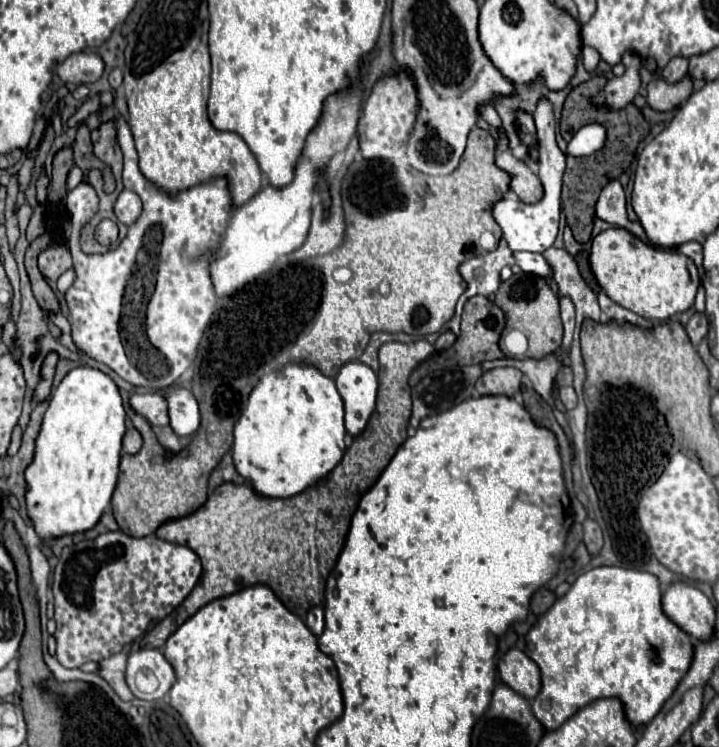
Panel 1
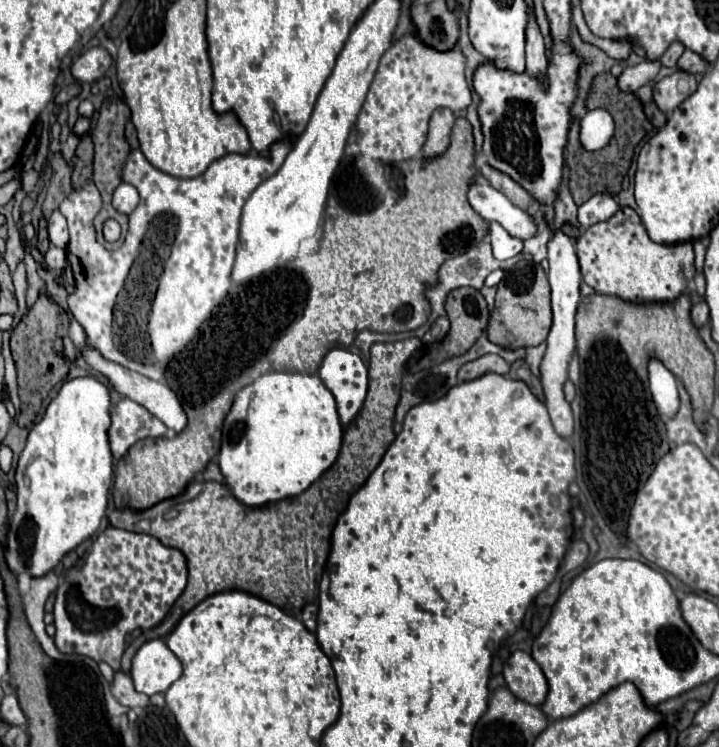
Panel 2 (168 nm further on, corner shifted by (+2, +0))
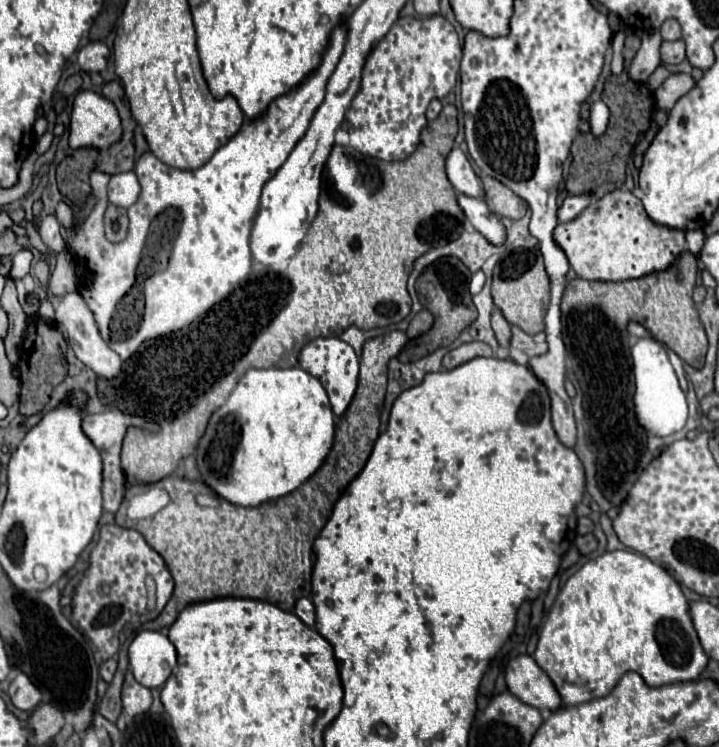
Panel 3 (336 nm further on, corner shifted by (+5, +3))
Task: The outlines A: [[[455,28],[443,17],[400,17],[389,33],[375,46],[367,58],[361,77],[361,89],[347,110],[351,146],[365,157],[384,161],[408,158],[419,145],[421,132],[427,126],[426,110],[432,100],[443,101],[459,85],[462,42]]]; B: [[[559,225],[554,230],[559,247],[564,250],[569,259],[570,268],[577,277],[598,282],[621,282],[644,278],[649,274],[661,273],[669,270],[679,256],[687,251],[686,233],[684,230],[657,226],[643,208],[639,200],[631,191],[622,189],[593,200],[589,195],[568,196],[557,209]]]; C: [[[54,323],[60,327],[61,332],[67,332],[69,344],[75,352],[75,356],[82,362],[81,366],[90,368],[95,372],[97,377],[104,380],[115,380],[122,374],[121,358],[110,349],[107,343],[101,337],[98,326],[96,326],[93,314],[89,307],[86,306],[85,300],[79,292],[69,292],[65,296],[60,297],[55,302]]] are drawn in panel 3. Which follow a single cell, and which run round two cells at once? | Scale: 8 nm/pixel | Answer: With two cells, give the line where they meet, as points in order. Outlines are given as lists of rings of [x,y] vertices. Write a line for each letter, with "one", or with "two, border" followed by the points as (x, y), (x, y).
A: one
B: two, border (593, 200), (573, 219), (560, 223)
C: one

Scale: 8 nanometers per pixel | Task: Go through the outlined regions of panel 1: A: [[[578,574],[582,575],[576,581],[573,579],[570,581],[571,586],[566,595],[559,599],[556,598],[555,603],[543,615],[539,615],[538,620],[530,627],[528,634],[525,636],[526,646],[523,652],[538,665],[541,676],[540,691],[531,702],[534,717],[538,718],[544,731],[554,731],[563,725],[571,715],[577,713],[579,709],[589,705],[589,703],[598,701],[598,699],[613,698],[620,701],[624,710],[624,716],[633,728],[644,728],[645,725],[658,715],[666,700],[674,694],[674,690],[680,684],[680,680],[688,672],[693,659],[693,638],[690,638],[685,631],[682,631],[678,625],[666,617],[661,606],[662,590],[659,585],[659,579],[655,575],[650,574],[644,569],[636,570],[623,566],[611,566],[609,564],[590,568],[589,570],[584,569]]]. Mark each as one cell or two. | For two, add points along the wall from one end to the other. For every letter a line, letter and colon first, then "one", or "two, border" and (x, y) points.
A: one

